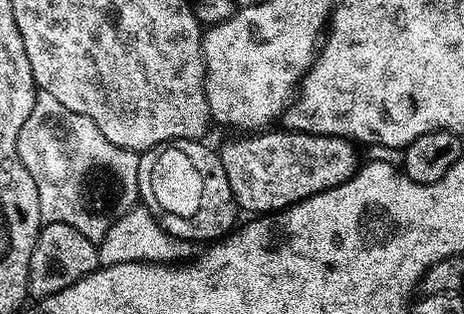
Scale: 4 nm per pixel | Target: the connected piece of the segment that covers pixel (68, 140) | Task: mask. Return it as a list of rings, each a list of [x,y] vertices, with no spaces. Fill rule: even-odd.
[[[37,91],[30,116],[22,123],[17,136],[17,156],[22,166],[30,170],[34,186],[39,187],[38,198],[45,202],[40,211],[44,224],[62,222],[74,226],[78,234],[86,234],[86,238],[99,242],[110,232],[115,220],[140,200],[139,155],[114,146],[90,118],[66,110],[51,94]]]

